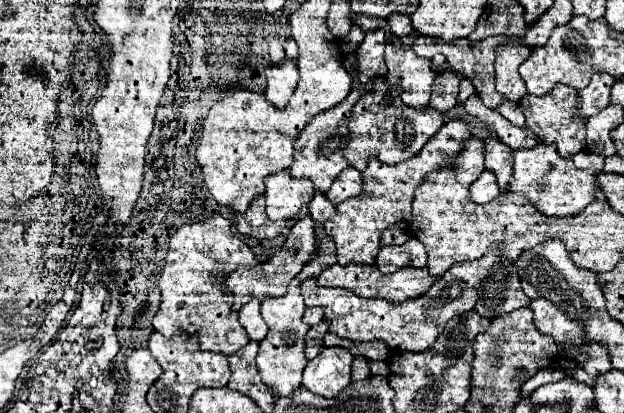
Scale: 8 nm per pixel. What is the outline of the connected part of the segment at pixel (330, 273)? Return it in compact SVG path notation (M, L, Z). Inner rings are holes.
M347 264L347 266L327 266L321 270L321 274L317 276L317 284L319 286L339 286L345 290L351 290L353 294L361 296L361 298L385 298L389 302L405 302L409 298L421 296L423 292L427 292L433 282L437 278L429 274L427 268L401 268L393 274L381 274L379 268L375 264Z

